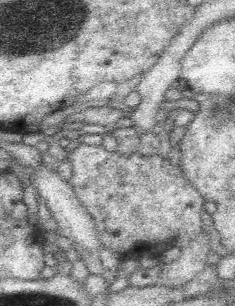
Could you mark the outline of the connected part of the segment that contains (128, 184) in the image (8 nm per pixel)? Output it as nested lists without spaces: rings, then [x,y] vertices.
[[[82,142],[78,148],[68,154],[67,160],[72,163],[73,167],[73,176],[69,182],[72,184],[76,197],[82,202],[82,204],[84,204],[84,207],[88,209],[88,213],[92,215],[96,230],[98,231],[104,248],[108,248],[117,256],[117,252],[122,252],[123,256],[130,261],[134,261],[136,258],[140,258],[143,255],[158,258],[164,251],[173,248],[173,246],[180,249],[184,248],[183,246],[186,246],[189,240],[192,240],[200,231],[205,229],[202,224],[202,219],[200,218],[200,212],[209,206],[205,204],[205,199],[198,193],[198,190],[186,180],[184,174],[180,172],[180,168],[171,164],[167,158],[163,158],[159,154],[154,156],[144,156],[139,153],[130,154],[130,156],[123,156],[119,152],[110,152],[106,150],[102,144],[88,145]]]

